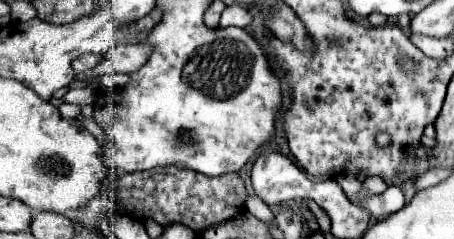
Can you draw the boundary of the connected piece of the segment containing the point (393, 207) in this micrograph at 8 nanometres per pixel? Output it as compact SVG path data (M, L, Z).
M390 187L388 191L384 191L382 195L374 195L370 199L364 201L364 207L372 213L374 221L376 219L384 219L388 217L390 213L398 211L404 207L404 193L398 189L398 187Z

